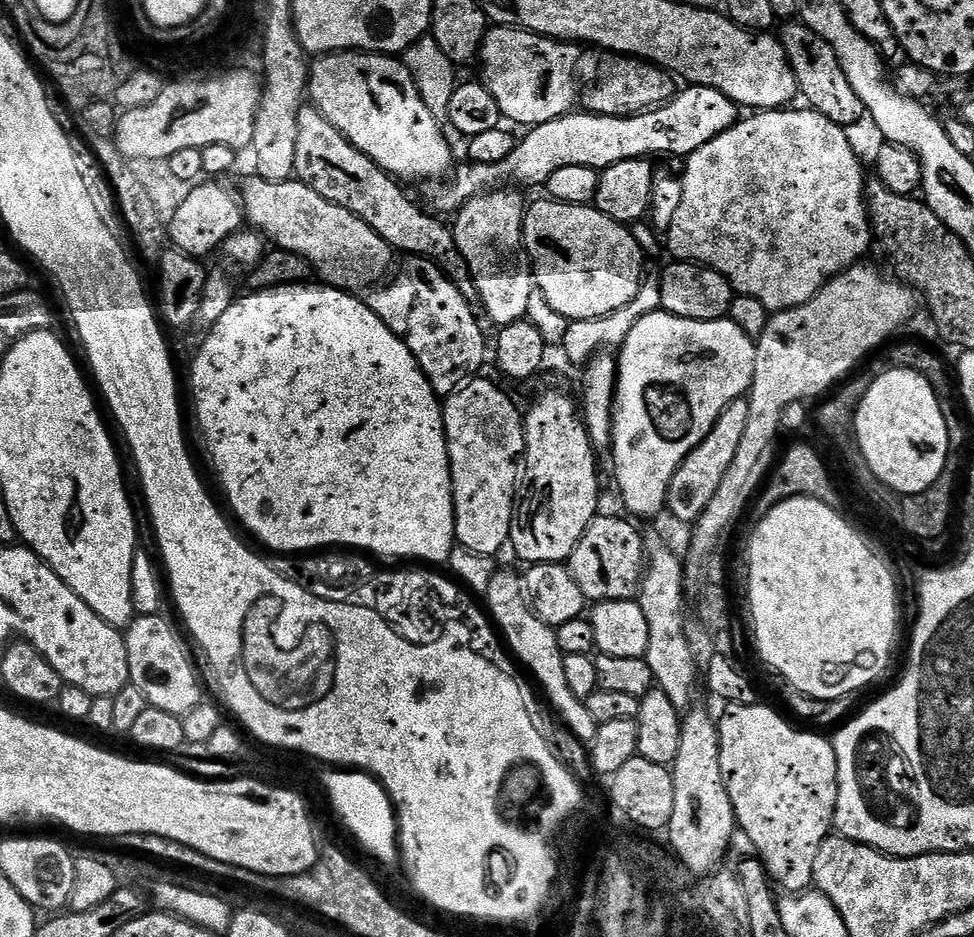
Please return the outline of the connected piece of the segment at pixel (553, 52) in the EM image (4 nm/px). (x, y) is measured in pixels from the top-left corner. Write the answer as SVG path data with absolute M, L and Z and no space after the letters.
M489 27L480 43L478 64L484 67L482 82L494 94L501 117L523 126L535 126L573 111L578 104L576 63L580 52L576 48L579 47L575 43L538 36L523 28Z

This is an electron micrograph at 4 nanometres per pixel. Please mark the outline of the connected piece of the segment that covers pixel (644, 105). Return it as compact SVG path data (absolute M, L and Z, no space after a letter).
M616 58L612 65L597 78L596 84L592 84L588 89L583 89L582 104L587 111L597 116L635 116L638 112L646 112L653 108L667 104L678 91L677 81L673 73L651 63L635 58Z

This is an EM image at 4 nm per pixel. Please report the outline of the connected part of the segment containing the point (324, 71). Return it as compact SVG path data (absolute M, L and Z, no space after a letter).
M359 50L321 55L311 61L307 95L314 107L355 148L362 150L362 154L369 156L389 176L401 181L439 182L453 171L452 148L440 129L443 128L441 121L426 110L426 102L422 102L414 78L399 59L388 54L365 54Z

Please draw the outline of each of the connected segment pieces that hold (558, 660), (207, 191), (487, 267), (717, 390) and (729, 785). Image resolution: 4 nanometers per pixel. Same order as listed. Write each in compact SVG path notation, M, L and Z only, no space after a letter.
M496 570L492 573L492 581L486 591L486 598L488 598L487 611L498 629L507 651L521 665L524 663L532 671L533 678L544 687L549 702L556 707L556 712L564 719L565 726L578 739L591 742L596 737L598 725L594 722L594 718L590 718L590 710L586 710L584 702L574 694L570 694L570 685L566 683L565 654L558 646L556 629L546 622L542 622L542 618L538 618L532 611L532 605L524 595L523 579L519 575L515 576L512 572Z
M220 182L197 183L186 197L186 202L178 206L166 224L166 236L171 247L197 258L204 258L207 252L221 247L234 232L241 231L245 223L242 204L235 195L232 196Z
M500 186L495 190L468 200L455 213L456 224L451 225L452 234L462 258L468 263L478 294L479 307L496 323L503 326L518 322L528 315L530 294L536 286L532 262L524 249L524 213L526 199L523 191L512 186Z
M666 311L651 312L646 314L630 330L626 342L621 344L618 349L618 365L616 367L616 398L612 403L612 446L610 457L612 464L616 467L616 484L620 487L620 496L624 499L624 504L636 516L656 516L659 512L665 511L668 502L668 487L670 478L680 469L683 460L697 448L710 434L710 430L718 422L722 410L730 406L730 402L741 399L752 387L752 375L754 374L754 358L756 357L756 340L747 336L734 322L727 318L722 320L691 320L690 318L678 318L674 314Z
M763 702L754 704L729 704L723 709L724 717L719 717L718 727L720 730L720 765L722 766L722 778L726 786L726 794L730 794L730 802L734 806L734 814L739 831L744 832L746 839L752 843L755 855L764 864L764 869L772 877L773 885L777 889L788 894L799 894L809 891L813 887L812 875L814 874L814 858L818 858L820 844L827 840L834 828L836 819L836 807L838 806L838 762L836 761L836 751L832 748L832 741L826 735L815 736L812 732L799 732L796 728L791 728L778 713L772 708L767 708Z

